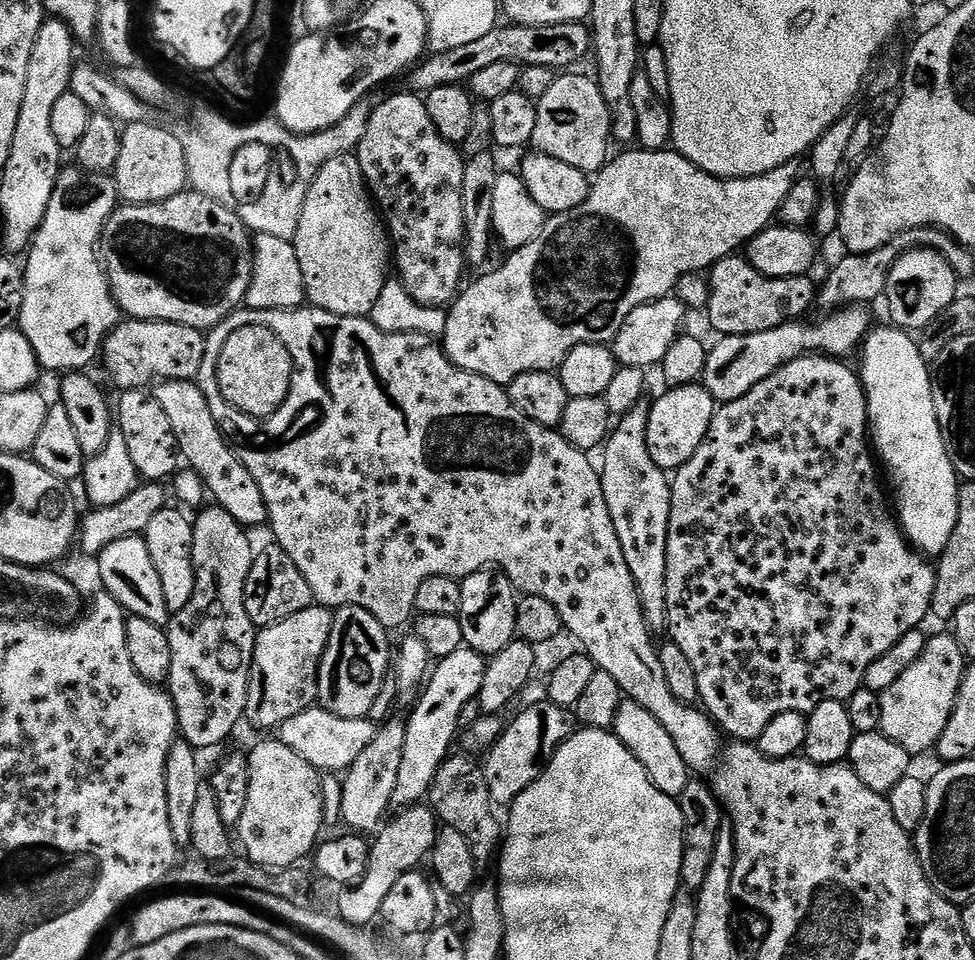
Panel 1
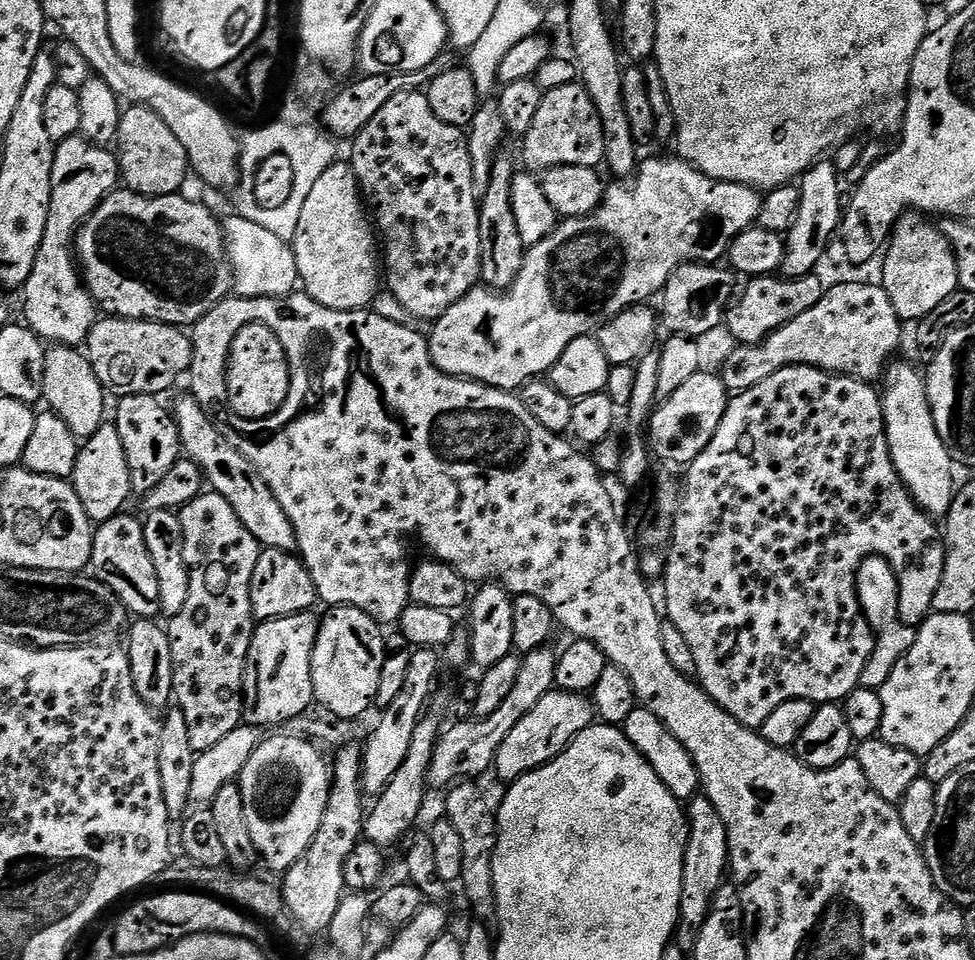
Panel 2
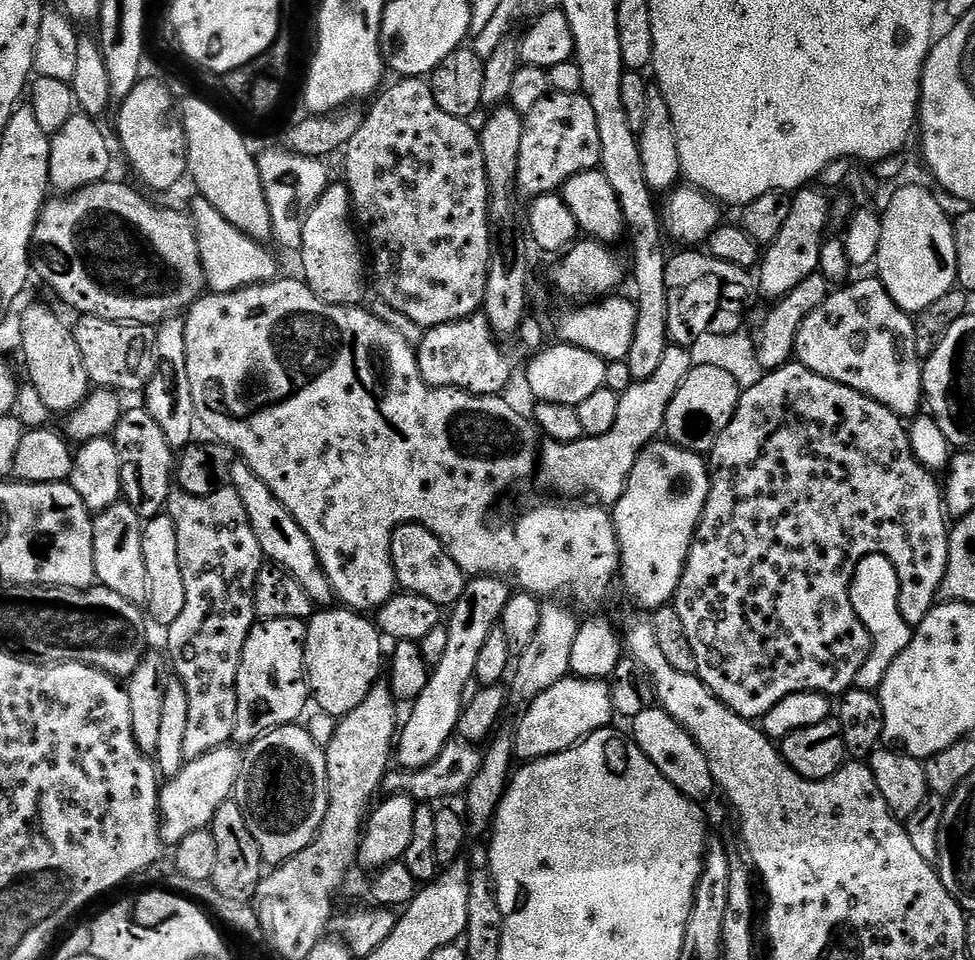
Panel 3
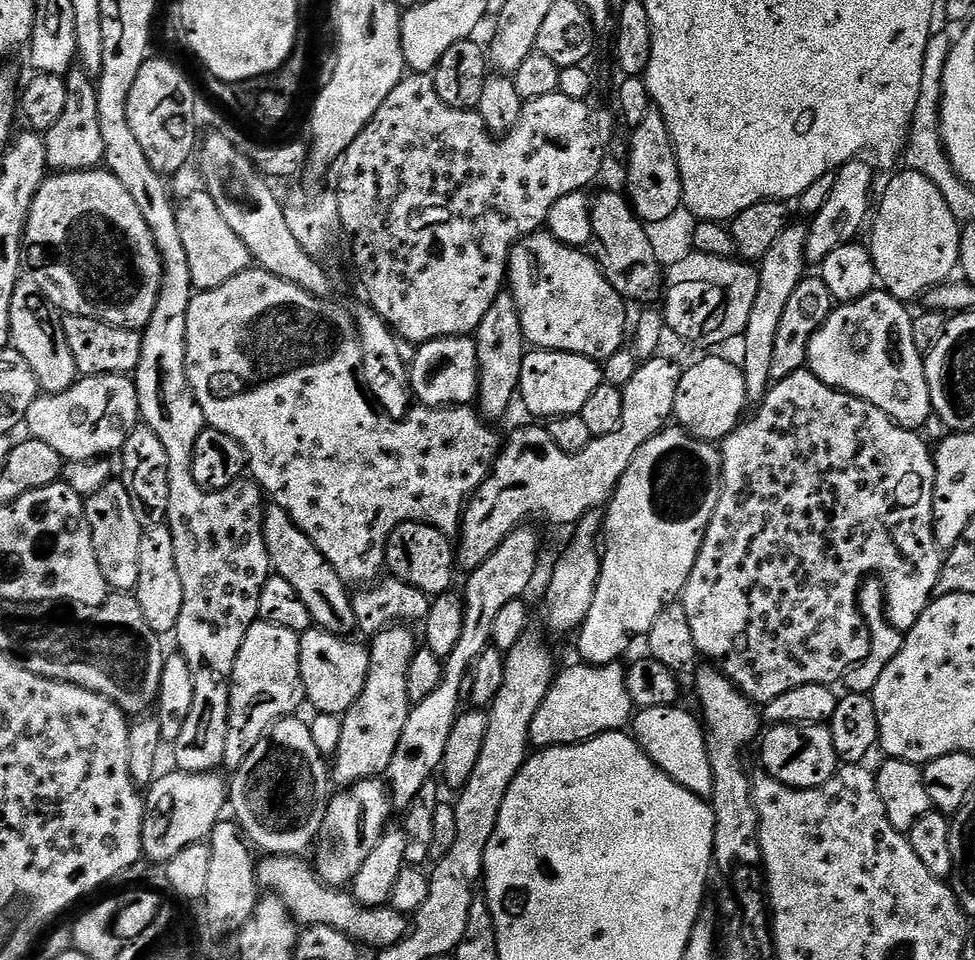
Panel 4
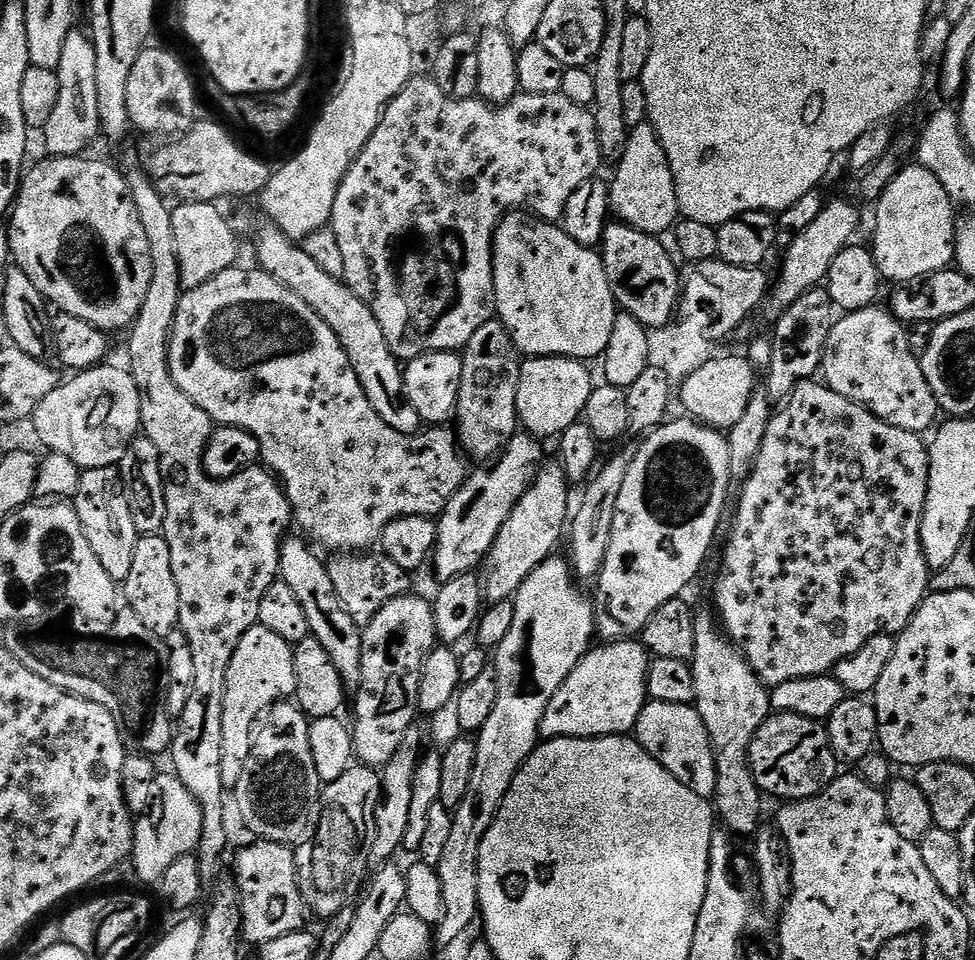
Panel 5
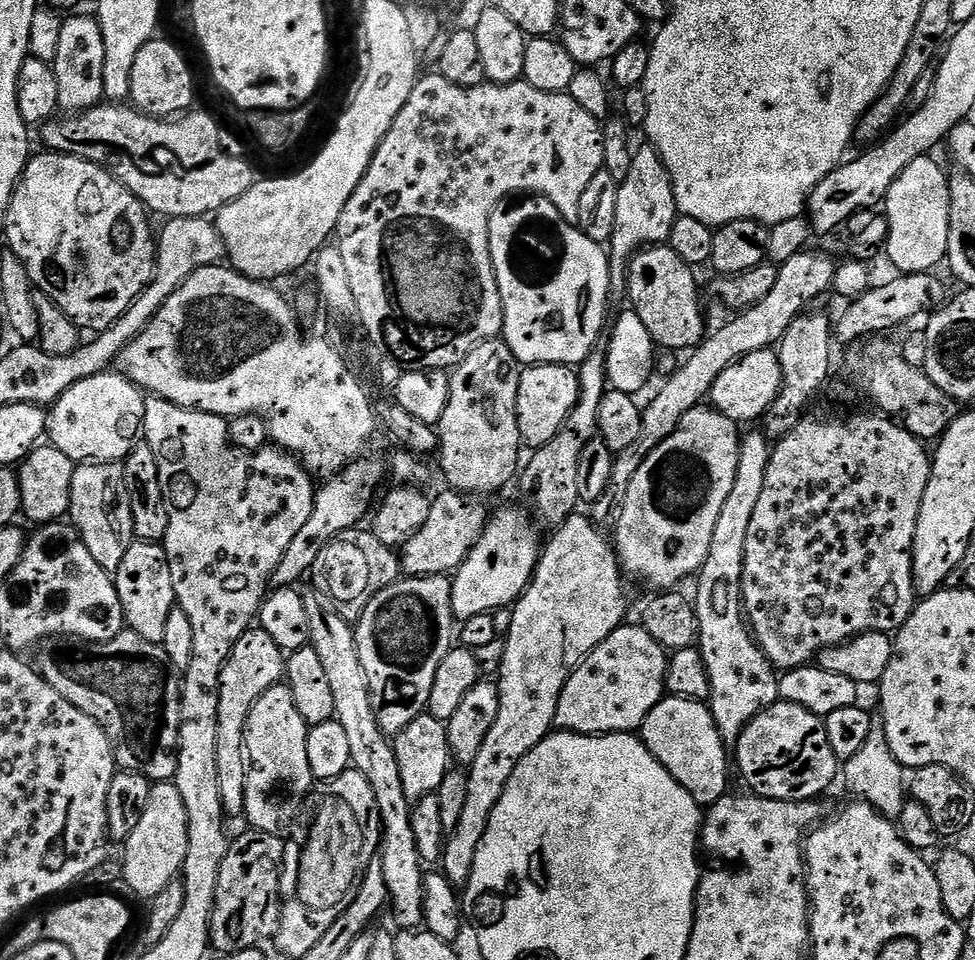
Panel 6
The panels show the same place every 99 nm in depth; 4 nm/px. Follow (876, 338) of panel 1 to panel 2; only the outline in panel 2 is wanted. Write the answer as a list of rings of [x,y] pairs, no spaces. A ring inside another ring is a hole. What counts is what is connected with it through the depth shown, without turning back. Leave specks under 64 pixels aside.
[[[893,363],[887,369],[886,375],[882,380],[882,385],[884,384],[884,388],[882,387],[884,425],[886,426],[886,438],[890,446],[892,461],[902,478],[902,482],[908,487],[908,492],[912,495],[912,499],[915,500],[919,508],[933,518],[943,518],[947,516],[950,510],[954,495],[954,483],[952,484],[954,465],[952,463],[952,455],[946,450],[942,438],[934,426],[925,377],[921,373],[919,376],[908,364],[895,364]]]

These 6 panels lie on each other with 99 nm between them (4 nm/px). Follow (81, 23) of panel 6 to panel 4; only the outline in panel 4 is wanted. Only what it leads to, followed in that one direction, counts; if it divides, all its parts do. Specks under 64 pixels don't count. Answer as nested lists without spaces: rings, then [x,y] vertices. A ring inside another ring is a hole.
[[[83,70],[69,72],[66,79],[66,114],[62,114],[62,118],[58,118],[58,122],[54,122],[54,126],[50,126],[50,130],[44,136],[48,167],[53,173],[98,168],[104,163],[102,130],[98,127],[96,80]]]

